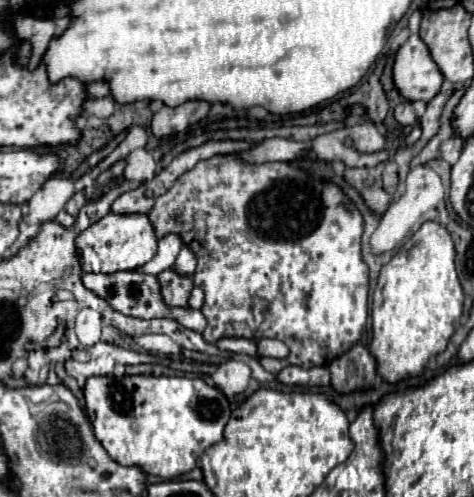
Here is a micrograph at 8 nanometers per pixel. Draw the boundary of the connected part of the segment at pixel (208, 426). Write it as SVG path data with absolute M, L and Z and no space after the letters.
M94 376L88 378L84 396L86 414L90 416L94 436L100 440L108 456L122 466L138 466L142 468L142 472L166 480L172 480L196 468L196 460L202 456L202 452L222 440L222 428L232 414L228 398L218 388L206 384L202 378L186 376L124 376L120 380L112 380L112 376Z

